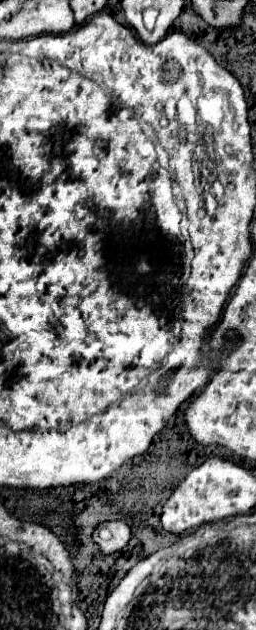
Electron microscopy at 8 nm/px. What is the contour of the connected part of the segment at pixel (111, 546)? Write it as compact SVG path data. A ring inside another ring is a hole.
M105 521L95 529L95 543L103 553L115 553L129 543L131 529L125 521Z

